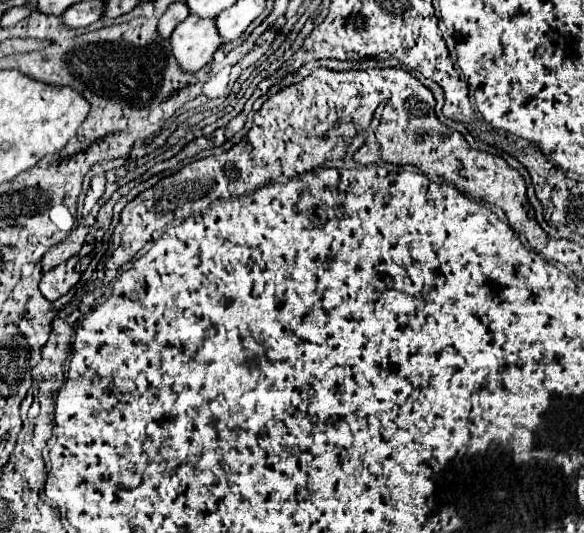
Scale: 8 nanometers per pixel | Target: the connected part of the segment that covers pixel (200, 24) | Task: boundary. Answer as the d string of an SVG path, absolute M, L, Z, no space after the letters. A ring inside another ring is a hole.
M189 16L171 34L171 54L183 72L201 70L219 46L215 20Z

